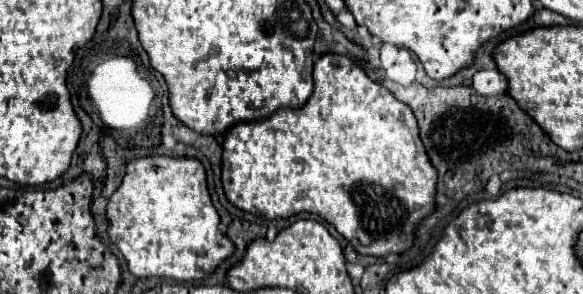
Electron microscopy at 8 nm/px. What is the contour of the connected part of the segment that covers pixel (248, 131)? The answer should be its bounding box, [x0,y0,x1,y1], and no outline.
[222,55,438,257]

